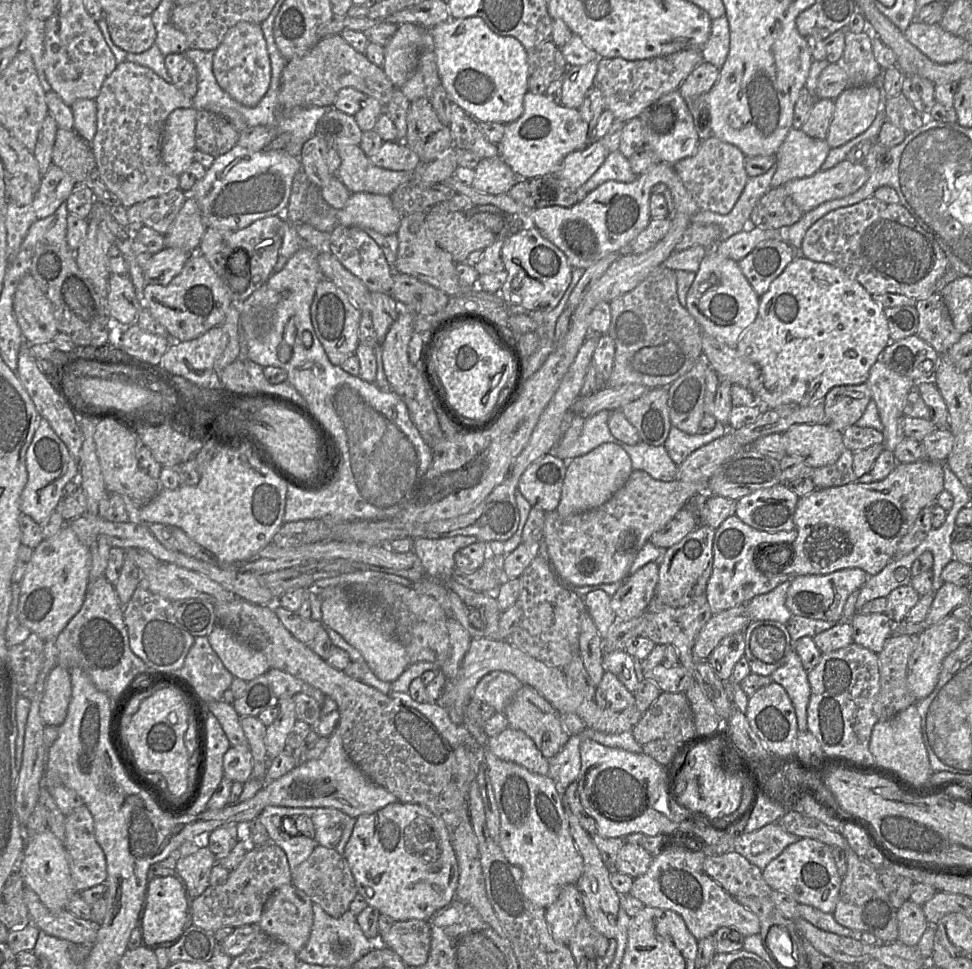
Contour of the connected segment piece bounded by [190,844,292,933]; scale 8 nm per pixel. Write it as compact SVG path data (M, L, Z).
M276 844L254 847L243 857L235 870L230 871L229 877L222 885L209 886L200 896L190 900L191 925L204 930L215 932L222 927L237 928L257 925L268 897L273 891L285 884L291 884L292 873L285 852Z

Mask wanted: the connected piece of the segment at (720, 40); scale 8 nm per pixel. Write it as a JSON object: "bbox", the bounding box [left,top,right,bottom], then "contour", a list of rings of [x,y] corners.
{"bbox":[701,16,729,69],"contour":[[[726,16],[712,21],[709,39],[701,51],[704,62],[720,69],[729,51],[729,24]]]}

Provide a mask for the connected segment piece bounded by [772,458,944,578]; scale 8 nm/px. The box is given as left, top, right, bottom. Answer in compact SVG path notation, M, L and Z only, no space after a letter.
M925 458L912 463L897 462L894 469L889 473L889 475L881 481L872 481L871 483L859 483L855 481L843 486L816 488L810 494L799 498L796 504L793 519L795 529L797 531L797 537L792 543L792 548L795 552L794 558L792 558L784 568L773 569L772 571L781 571L784 574L791 575L792 578L808 574L826 575L845 568L859 568L866 572L868 575L878 574L892 559L894 559L894 554L896 552L898 543L900 542L902 537L909 532L920 510L927 506L936 505L936 499L944 490L943 476L942 462Z

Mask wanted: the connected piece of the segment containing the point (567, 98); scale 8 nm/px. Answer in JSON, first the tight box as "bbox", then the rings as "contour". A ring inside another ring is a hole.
{"bbox":[561,58,599,109],"contour":[[[599,58],[582,66],[568,67],[563,76],[561,105],[578,109],[594,86],[598,71]]]}

